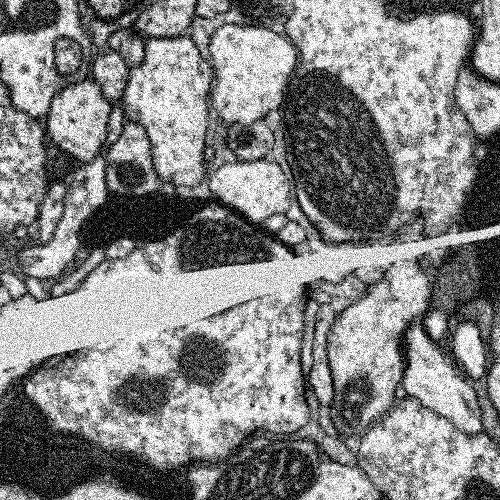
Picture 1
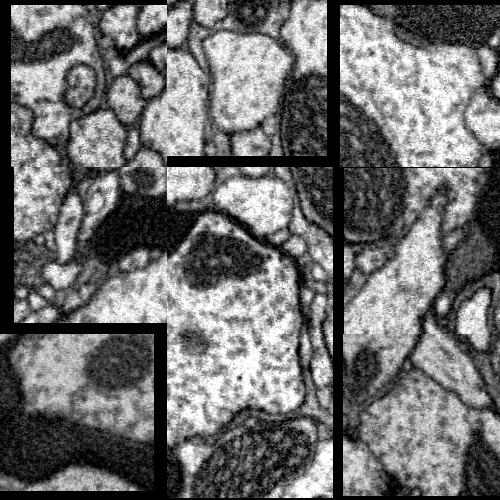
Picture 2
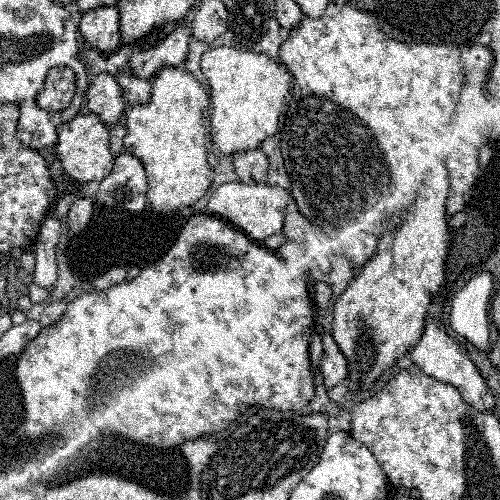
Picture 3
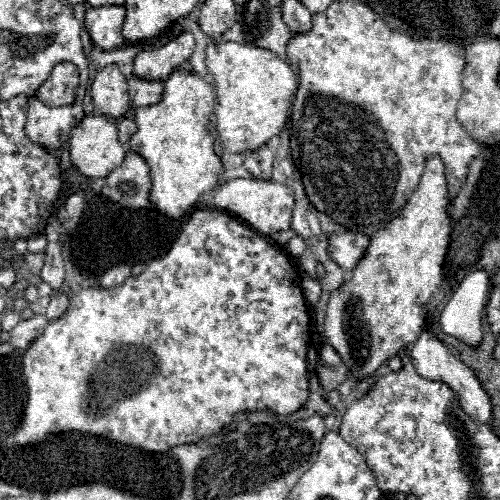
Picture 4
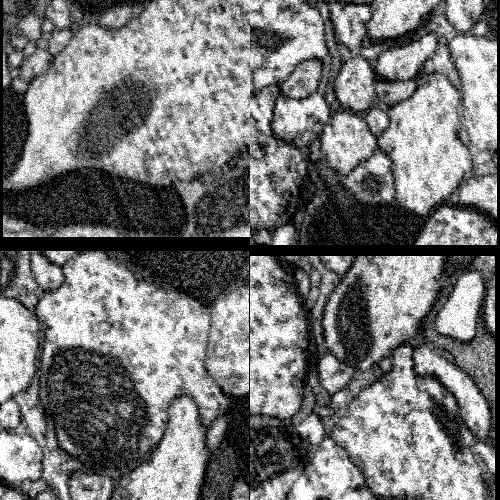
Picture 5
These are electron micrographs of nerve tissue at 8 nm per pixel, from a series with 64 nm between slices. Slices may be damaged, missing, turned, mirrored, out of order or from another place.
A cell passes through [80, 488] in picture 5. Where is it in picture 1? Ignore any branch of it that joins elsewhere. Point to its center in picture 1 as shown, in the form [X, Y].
[369, 272]

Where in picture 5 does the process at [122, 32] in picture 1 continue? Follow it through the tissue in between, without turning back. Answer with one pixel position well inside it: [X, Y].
[391, 93]

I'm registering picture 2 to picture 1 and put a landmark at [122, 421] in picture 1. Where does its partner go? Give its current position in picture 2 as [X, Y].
[104, 393]

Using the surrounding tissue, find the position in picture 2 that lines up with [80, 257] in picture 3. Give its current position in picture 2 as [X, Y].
[100, 241]

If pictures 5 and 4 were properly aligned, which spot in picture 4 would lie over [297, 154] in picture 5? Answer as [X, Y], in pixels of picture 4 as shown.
[51, 160]

